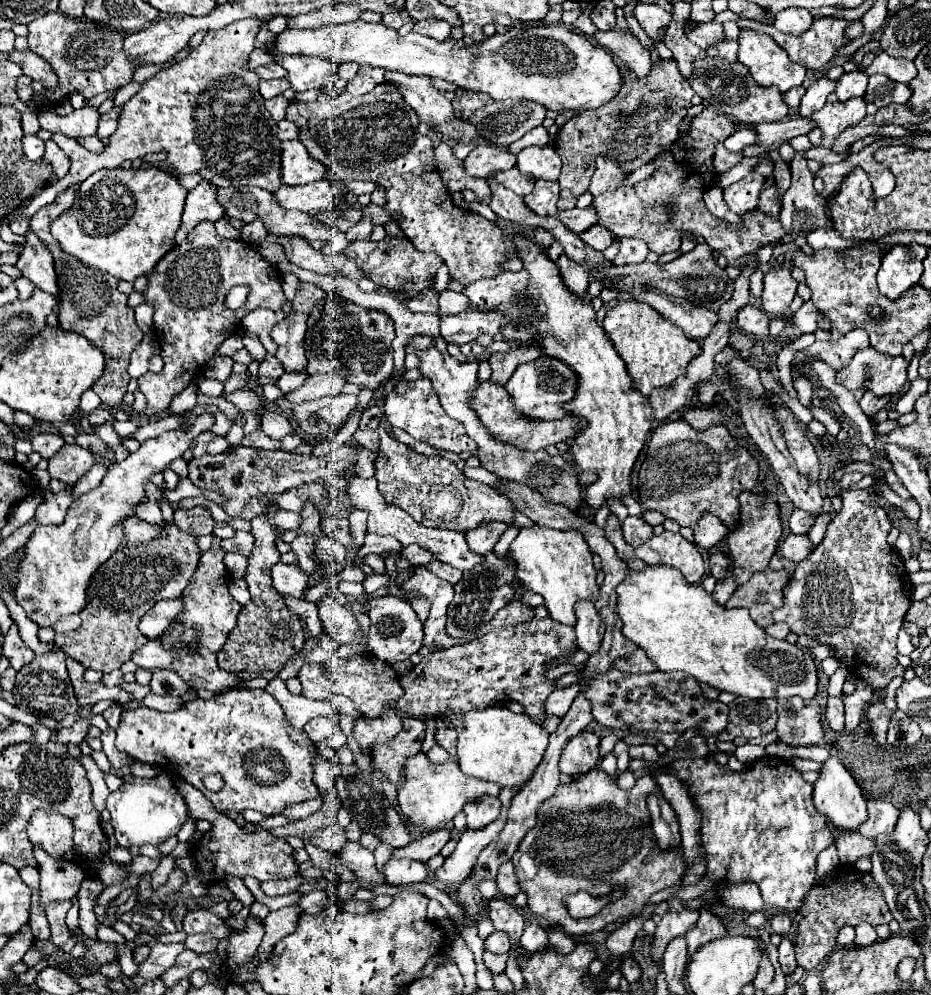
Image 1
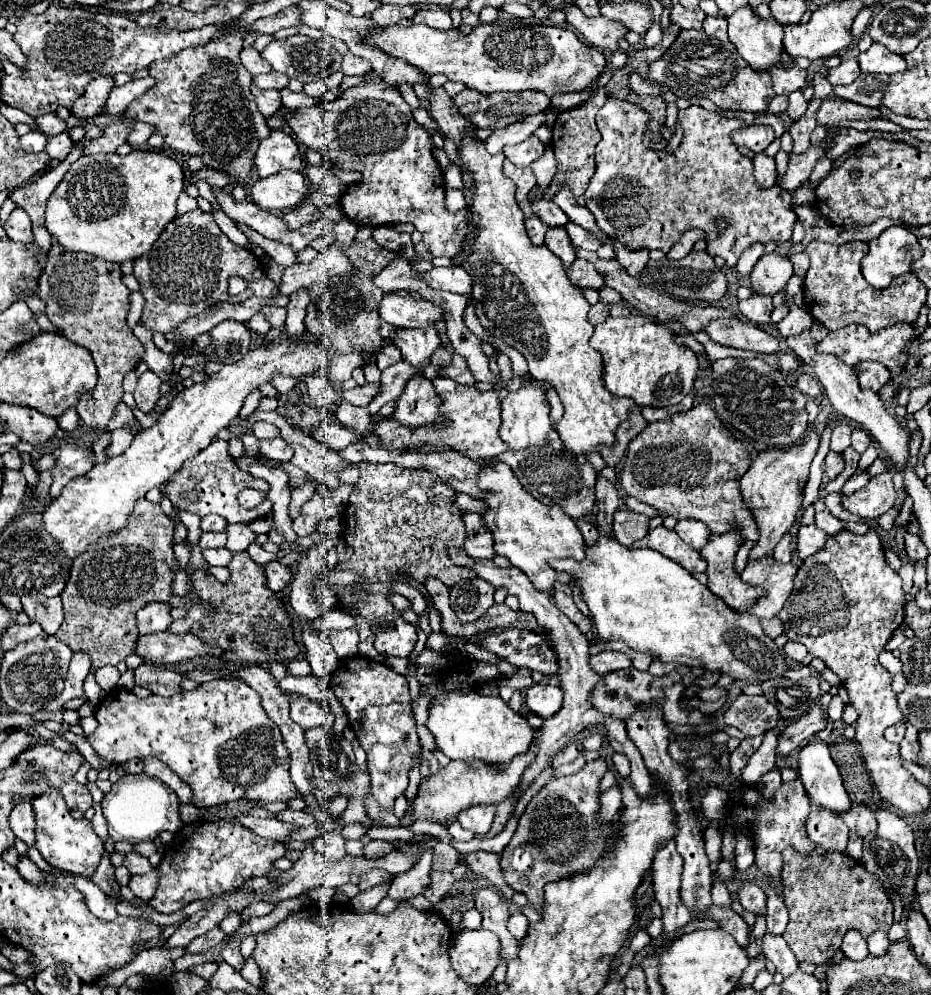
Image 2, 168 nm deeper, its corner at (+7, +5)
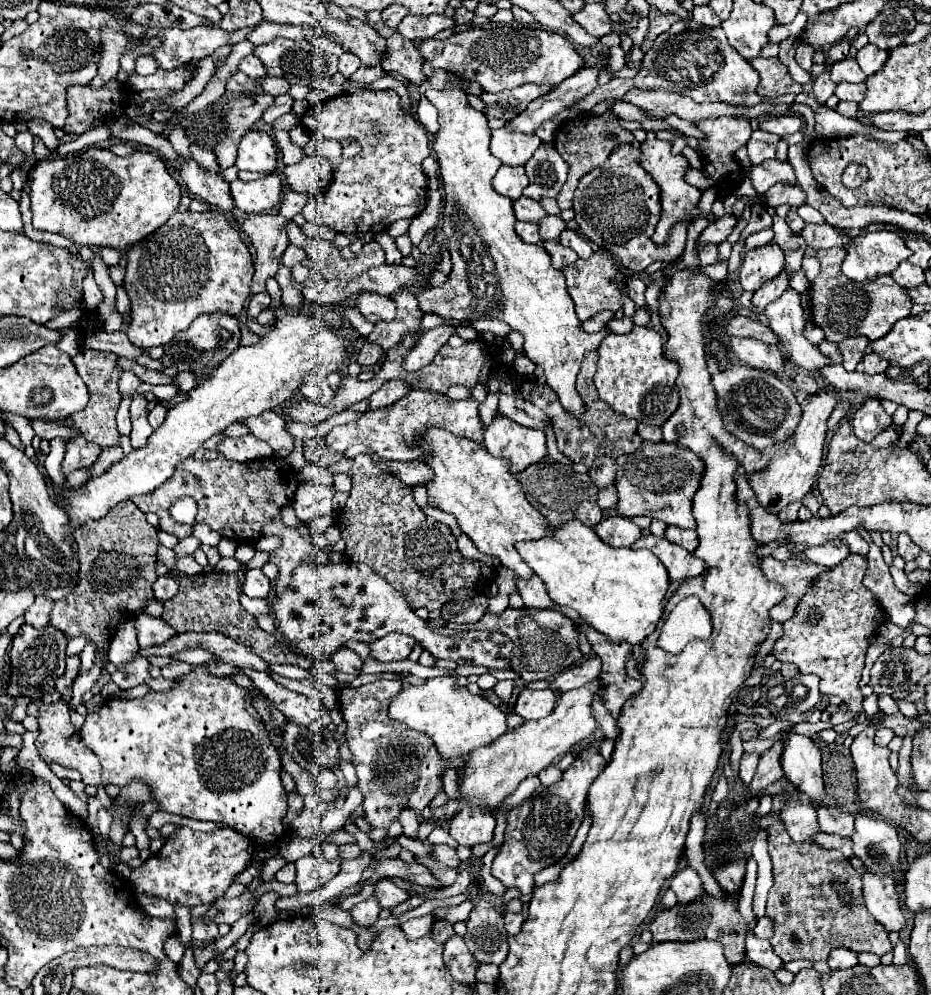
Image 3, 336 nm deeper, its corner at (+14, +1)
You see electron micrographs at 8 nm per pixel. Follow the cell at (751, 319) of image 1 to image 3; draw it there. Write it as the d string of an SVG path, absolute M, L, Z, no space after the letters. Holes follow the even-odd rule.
M783 270L777 278L773 278L773 282L765 282L765 286L761 286L753 294L753 312L763 314L765 306L777 300L777 296L781 296L787 290L787 286L789 286L789 270Z

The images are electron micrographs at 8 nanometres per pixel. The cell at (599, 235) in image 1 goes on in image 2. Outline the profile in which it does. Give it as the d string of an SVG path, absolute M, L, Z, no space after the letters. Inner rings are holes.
M568 222L568 224L566 224L566 232L568 232L568 236L570 236L572 244L574 244L574 246L578 246L578 248L594 250L594 252L596 252L596 250L602 246L602 242L600 242L596 236L588 234L582 226L576 226L576 224L572 224L572 222Z

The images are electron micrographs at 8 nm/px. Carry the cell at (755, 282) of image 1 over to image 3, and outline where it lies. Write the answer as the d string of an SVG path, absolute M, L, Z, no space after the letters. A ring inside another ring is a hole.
M767 228L767 230L759 230L759 232L753 232L747 240L745 240L745 250L753 250L753 248L759 248L759 246L765 246L773 240L773 230Z

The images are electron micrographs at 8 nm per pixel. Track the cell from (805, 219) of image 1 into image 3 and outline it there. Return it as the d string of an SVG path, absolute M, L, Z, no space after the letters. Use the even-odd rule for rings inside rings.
M825 62L825 72L823 74L819 74L817 78L815 78L815 82L813 82L813 94L815 94L815 100L823 106L825 102L827 102L827 98L835 92L835 82L829 78L829 66L831 66L831 62Z

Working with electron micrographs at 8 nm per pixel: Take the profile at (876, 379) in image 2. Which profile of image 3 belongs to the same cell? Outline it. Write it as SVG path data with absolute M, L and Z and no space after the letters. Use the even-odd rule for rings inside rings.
M867 354L863 356L863 360L857 364L857 372L865 372L865 374L881 374L885 372L889 366L889 362L885 362L885 358L877 356L877 354Z

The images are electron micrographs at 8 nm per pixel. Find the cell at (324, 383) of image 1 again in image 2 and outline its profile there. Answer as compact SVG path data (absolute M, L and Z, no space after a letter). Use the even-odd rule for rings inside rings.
M358 352L344 354L344 356L334 354L332 360L330 360L330 366L328 366L328 376L334 384L342 384L342 382L350 380L352 370L358 368L358 366L364 366L364 356L362 354L358 354Z

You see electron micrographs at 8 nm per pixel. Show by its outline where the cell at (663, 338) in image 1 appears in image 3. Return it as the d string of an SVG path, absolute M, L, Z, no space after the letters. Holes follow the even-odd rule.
M633 326L629 334L609 334L599 346L595 374L599 398L625 418L661 426L679 406L679 388L675 384L677 374L679 366L663 356L663 340L653 328Z

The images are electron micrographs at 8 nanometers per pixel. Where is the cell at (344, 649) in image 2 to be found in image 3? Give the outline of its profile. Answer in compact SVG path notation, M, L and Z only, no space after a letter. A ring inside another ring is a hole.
M341 648L337 654L333 654L333 664L339 672L347 672L347 674L355 674L359 676L361 674L361 668L363 668L363 660L349 648Z

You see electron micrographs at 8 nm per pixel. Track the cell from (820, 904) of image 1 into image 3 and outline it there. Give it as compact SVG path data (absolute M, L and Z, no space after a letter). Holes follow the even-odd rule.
M767 814L755 823L769 830L769 856L773 860L773 886L769 890L765 916L773 922L773 950L783 962L791 960L825 960L833 948L847 948L853 952L871 952L883 956L893 950L889 932L869 914L861 894L861 876L839 850L827 850L811 842L793 842L775 814Z

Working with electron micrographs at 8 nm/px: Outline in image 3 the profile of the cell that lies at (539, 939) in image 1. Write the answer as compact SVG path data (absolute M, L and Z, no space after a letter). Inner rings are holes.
M507 912L505 914L505 928L509 932L509 936L515 936L519 930L521 930L521 924L523 924L523 914L515 914L515 912Z

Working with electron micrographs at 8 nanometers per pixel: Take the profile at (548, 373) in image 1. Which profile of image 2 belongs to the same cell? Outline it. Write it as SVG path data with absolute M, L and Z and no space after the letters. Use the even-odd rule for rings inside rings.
M528 374L522 376L520 382L522 386L514 392L508 392L508 396L502 402L500 438L510 446L510 450L524 450L528 446L550 446L554 450L562 450L558 432L554 430L550 420L550 402L546 392L540 386L536 386L536 380Z

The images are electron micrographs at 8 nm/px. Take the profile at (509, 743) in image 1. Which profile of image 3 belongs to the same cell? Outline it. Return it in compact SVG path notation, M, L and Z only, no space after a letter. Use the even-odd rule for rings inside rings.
M451 676L427 678L423 684L411 684L403 688L391 700L389 716L399 722L405 722L413 730L431 736L443 758L457 758L461 754L473 752L475 748L487 746L507 732L503 710L499 706L493 706L489 700L471 694Z

